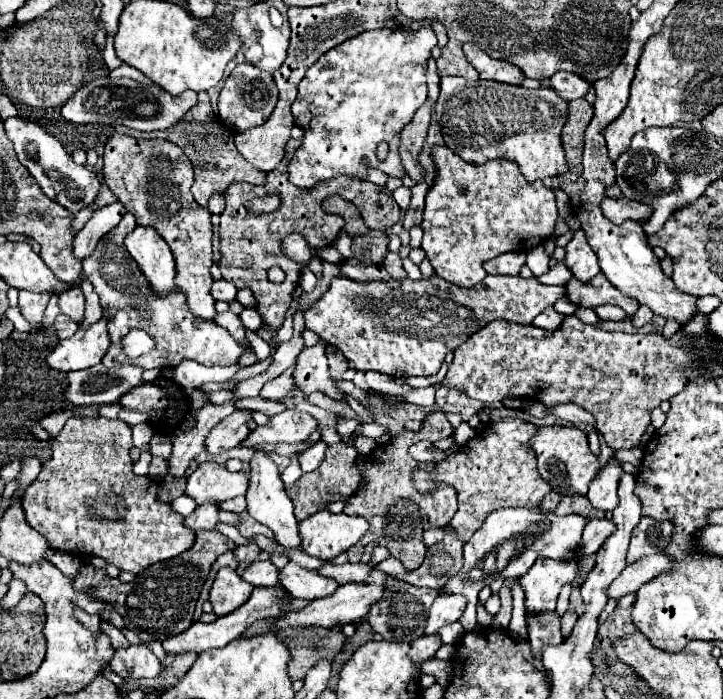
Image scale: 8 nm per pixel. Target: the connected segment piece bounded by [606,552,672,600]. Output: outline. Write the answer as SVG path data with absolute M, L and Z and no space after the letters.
M664 552L654 554L654 556L646 556L644 560L638 560L636 564L624 568L624 572L606 588L608 598L612 600L620 600L622 596L636 592L642 584L646 584L648 580L652 580L654 576L658 576L660 572L670 568L668 556Z

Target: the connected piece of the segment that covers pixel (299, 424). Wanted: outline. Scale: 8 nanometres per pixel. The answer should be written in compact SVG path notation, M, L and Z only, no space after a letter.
M286 410L282 414L272 416L266 426L256 426L254 430L250 430L242 446L256 448L258 444L264 444L264 442L270 442L270 444L304 442L316 426L318 422L310 414L298 412L298 410Z

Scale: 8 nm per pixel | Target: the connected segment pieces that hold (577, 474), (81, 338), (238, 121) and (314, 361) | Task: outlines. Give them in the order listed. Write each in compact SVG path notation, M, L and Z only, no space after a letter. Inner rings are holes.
M568 426L538 428L538 434L532 438L532 448L538 458L538 474L548 480L552 490L556 490L560 496L586 496L588 484L600 472L600 462L590 452L588 438L582 430Z
M100 318L92 328L78 328L72 338L60 340L48 356L48 366L60 372L86 370L100 364L108 346L108 326L104 324L104 318Z
M240 64L232 70L232 74L224 82L224 88L218 98L218 118L222 120L222 124L232 128L234 132L248 130L264 124L268 116L272 114L276 102L278 102L278 88L272 80L272 74L252 64Z
M320 346L304 348L300 352L296 372L294 372L294 380L296 380L296 386L304 394L312 394L318 390L318 392L324 392L326 396L330 396L332 400L348 402L346 394L336 386L334 378L330 376L326 352Z

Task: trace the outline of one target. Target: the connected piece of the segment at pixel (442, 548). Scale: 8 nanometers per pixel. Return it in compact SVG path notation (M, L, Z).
M448 532L442 542L434 544L426 552L426 560L416 570L406 570L402 563L390 556L377 564L377 569L396 576L400 580L410 582L414 586L426 586L440 590L450 576L454 576L462 568L462 542Z

